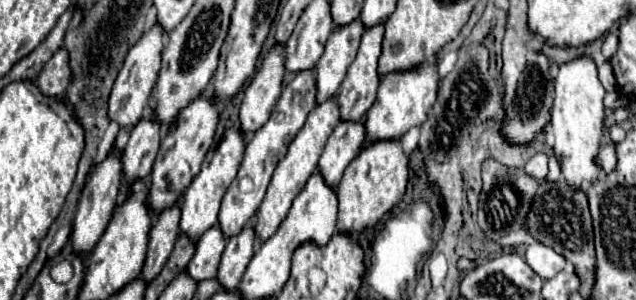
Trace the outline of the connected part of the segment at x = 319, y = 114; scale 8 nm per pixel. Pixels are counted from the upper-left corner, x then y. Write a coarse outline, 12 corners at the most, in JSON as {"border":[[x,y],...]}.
{"border":[[336,96],[316,104],[258,208],[268,240],[316,170],[338,122]]}

